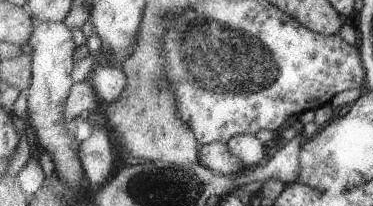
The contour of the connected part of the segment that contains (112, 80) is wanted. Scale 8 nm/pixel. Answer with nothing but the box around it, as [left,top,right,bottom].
[88,60,128,103]

